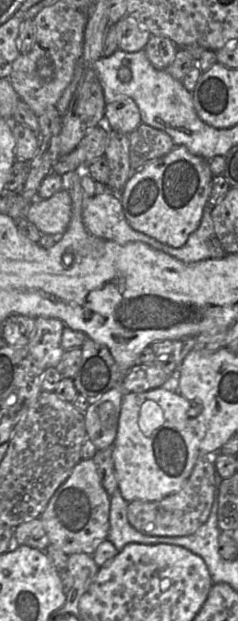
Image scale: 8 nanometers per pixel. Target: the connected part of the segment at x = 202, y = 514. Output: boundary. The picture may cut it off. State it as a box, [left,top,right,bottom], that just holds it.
[127,451,219,537]

